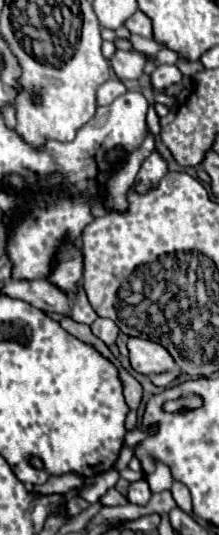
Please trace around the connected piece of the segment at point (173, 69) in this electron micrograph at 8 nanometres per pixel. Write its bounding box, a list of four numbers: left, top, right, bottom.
[150,64,182,92]

